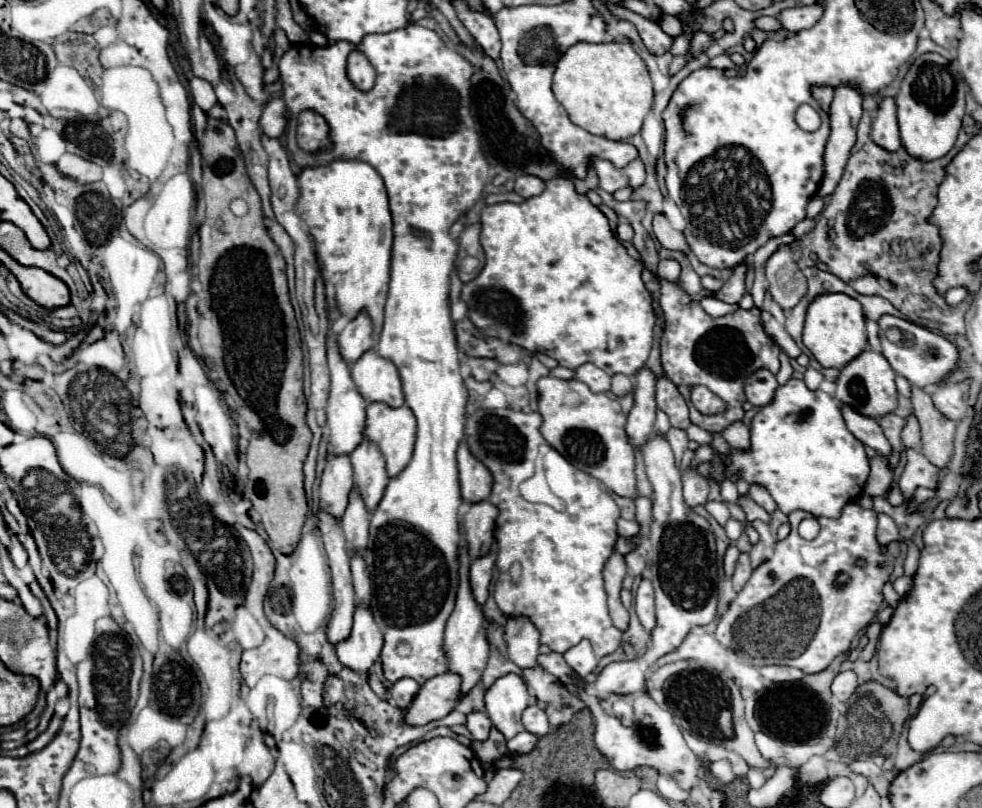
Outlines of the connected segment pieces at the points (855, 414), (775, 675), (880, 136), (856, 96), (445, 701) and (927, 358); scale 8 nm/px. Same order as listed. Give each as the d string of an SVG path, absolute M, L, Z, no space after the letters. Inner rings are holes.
M841 405L843 419L847 423L847 429L863 443L875 449L881 455L891 455L891 445L885 439L879 423L873 417L865 417L859 411L855 411L851 405Z
M769 665L769 667L761 667L759 669L761 675L773 683L789 683L789 681L799 681L805 673L801 669L793 669L793 667L783 667L783 665Z
M883 97L873 115L873 131L871 137L883 149L895 151L901 147L901 135L897 125L897 105L895 97Z
M839 85L833 89L833 103L831 103L831 111L829 111L829 125L831 125L831 135L827 139L827 145L825 145L825 153L823 153L823 179L821 179L821 185L817 189L817 195L815 197L829 197L835 187L839 185L841 177L843 177L843 171L845 171L845 165L849 161L849 155L851 155L851 149L855 145L855 131L857 131L857 123L861 119L861 113L863 113L863 93L855 87L855 85Z
M443 673L423 683L411 705L405 709L405 723L419 727L449 715L459 703L459 685L461 679L455 673Z
M883 315L879 319L879 327L881 327L879 339L881 339L883 355L887 357L887 361L891 363L891 367L899 375L909 379L917 387L937 385L955 367L955 363L959 359L957 347L949 339L945 339L943 335L937 335L937 333L933 333L921 325L915 325L907 319Z

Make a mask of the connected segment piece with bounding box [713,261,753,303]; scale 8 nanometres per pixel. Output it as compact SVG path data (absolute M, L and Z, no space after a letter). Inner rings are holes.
M743 261L737 267L733 267L733 275L723 283L719 291L713 293L713 297L725 303L739 303L741 297L745 295L745 275L749 269L753 269L751 261Z

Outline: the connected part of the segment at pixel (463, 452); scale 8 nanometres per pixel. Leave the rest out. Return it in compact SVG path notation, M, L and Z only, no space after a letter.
M461 443L457 451L457 463L459 463L459 481L461 481L461 495L467 503L481 503L489 499L493 477L487 471L487 467L477 461L465 443Z

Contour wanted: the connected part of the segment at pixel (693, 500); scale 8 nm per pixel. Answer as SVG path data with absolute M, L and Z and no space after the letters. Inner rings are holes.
M685 469L683 471L683 497L689 507L705 505L709 493L709 481L701 477L697 471Z

